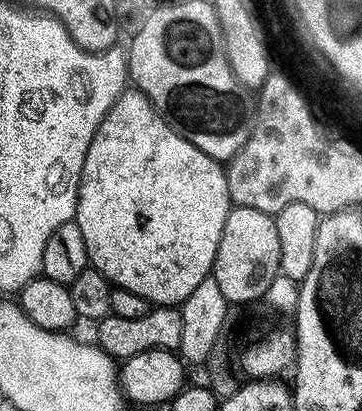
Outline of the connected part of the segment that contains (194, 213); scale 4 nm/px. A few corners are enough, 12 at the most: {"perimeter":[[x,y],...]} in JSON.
{"perimeter":[[136,89],[99,125],[75,222],[151,305],[210,278],[226,168]]}

